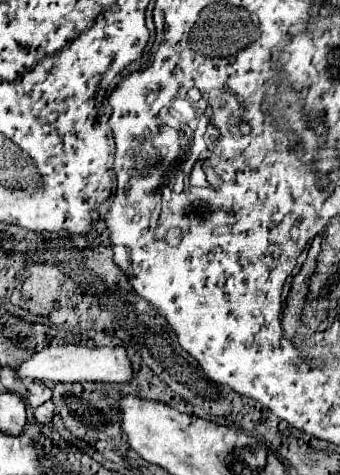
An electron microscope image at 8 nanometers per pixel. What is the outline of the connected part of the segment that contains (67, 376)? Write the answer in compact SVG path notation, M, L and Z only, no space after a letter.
M57 346L57 348L43 348L29 360L21 364L17 370L17 378L25 380L53 380L53 382L103 382L103 384L125 384L133 380L133 368L127 356L127 350L121 346L103 346L103 348L89 348L89 346Z

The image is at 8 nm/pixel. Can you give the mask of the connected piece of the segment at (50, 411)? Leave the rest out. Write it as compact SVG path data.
M49 400L49 402L45 402L43 406L39 406L39 408L35 410L35 420L41 422L41 424L49 424L49 422L53 420L53 414L55 414L55 406L53 406L53 402Z

